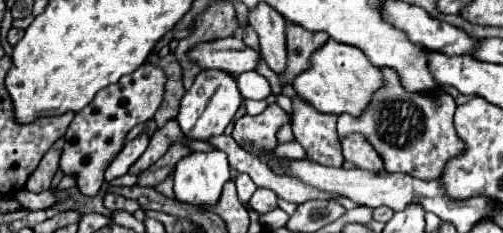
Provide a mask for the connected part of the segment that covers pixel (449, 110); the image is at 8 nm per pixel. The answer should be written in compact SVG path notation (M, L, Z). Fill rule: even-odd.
M394 69L380 71L384 77L384 85L374 93L372 103L360 117L352 117L346 113L338 117L338 137L344 139L348 133L362 133L384 159L386 171L412 173L412 177L420 179L438 179L446 161L456 157L464 149L464 143L458 139L452 125L456 109L452 95L442 87L436 87L436 93L408 93L400 85Z

